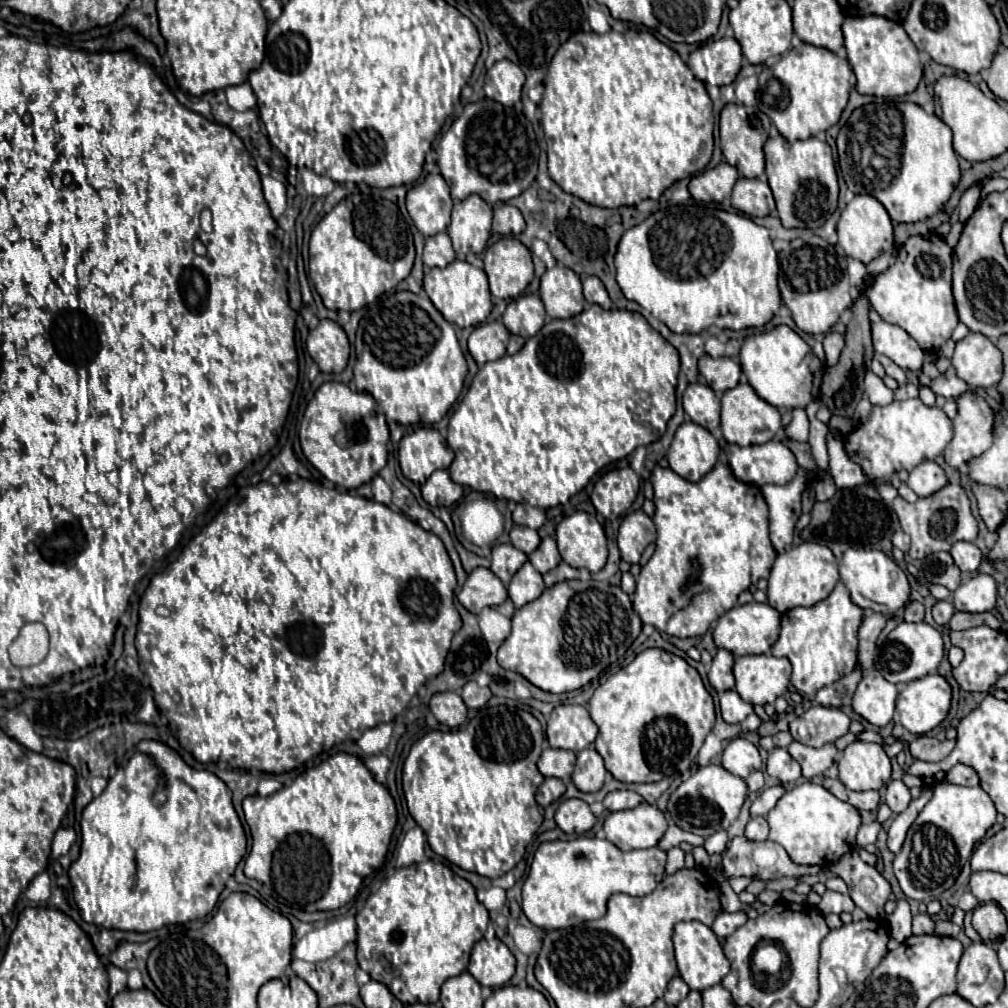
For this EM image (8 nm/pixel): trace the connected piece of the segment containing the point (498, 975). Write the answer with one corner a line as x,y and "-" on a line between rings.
480,939
472,947
468,971
472,977
486,987
506,985
516,969
516,959
500,939

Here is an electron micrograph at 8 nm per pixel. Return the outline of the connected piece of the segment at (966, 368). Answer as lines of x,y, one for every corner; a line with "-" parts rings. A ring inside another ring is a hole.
968,333
956,343
952,365
962,381
972,387
992,387
1002,379
1002,353
982,333

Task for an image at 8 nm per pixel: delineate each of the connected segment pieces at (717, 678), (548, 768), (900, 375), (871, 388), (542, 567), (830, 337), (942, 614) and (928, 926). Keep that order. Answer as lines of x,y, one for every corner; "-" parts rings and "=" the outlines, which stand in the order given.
718,649
712,661
712,667
708,671
708,679
716,691
726,691
734,687
732,665
734,665
734,655
728,653
726,649
=
544,749
538,761
538,769
544,777
568,777
574,771
576,755
566,749
=
876,355
876,357
878,357
878,361
884,365
884,371
886,371
888,377
896,379
898,385
904,385
904,383
906,383
906,373
904,373
904,371
894,363
894,361
890,361
890,359
884,357
884,355
=
872,371
866,373
864,387
866,387
866,395
868,395
868,399
870,399
872,405
888,405
888,403
894,401
894,393
=
544,537
542,543
538,545
538,549
530,555
530,561
532,561
532,565
534,565
542,575
544,575
546,571
554,569
554,567
562,561
562,557
560,557
560,553
558,553
558,549
556,549
556,539
554,539
554,537
=
836,331
828,333
826,339
824,339
824,351
826,351
826,359
828,359
828,365
834,365
836,359
840,357
840,351
844,349
844,337
=
936,601
932,607
932,617
938,625
946,625
950,621
950,617
954,615
954,605
948,601
=
918,913
912,917
912,933
922,935
922,933
934,933
934,921
926,913

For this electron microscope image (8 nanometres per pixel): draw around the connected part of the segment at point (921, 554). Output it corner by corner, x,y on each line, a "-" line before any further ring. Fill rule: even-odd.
948,483
944,489
920,497
916,503
908,503
898,495
894,499
894,511
900,519
902,531
910,537
908,557
912,559
924,559
934,551
948,551
948,545
954,545
956,541
974,541
978,537
978,521
972,515
970,499
958,483

